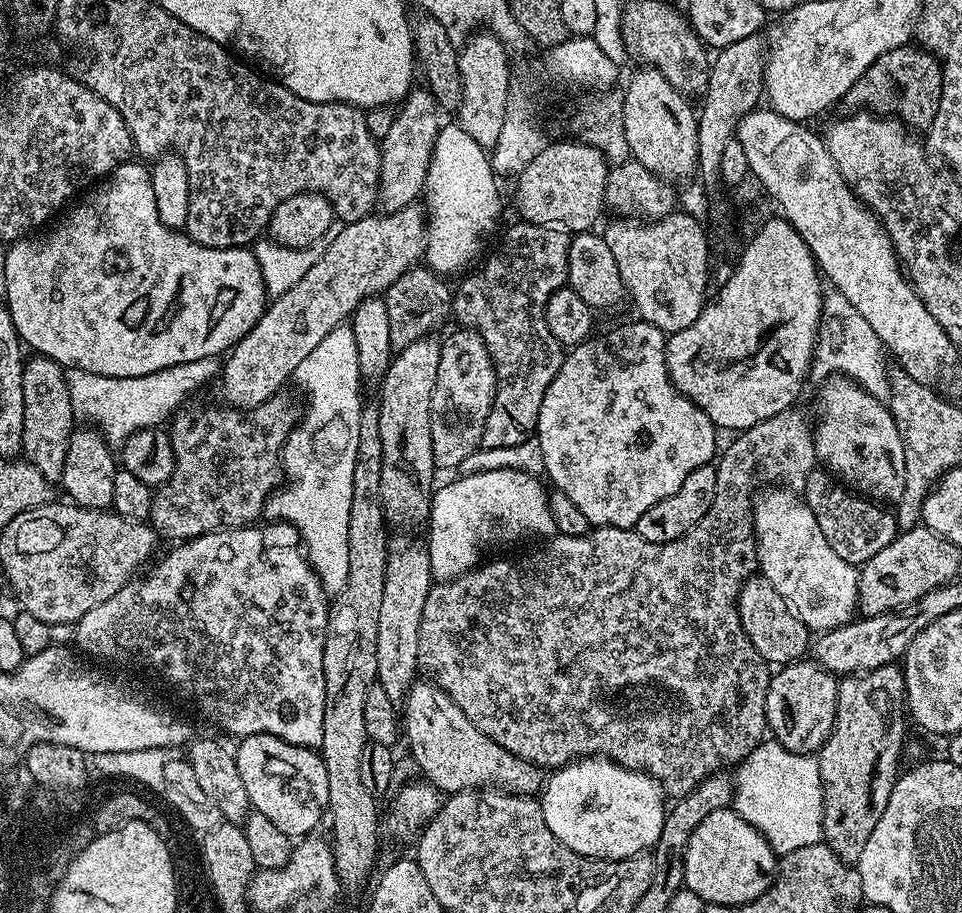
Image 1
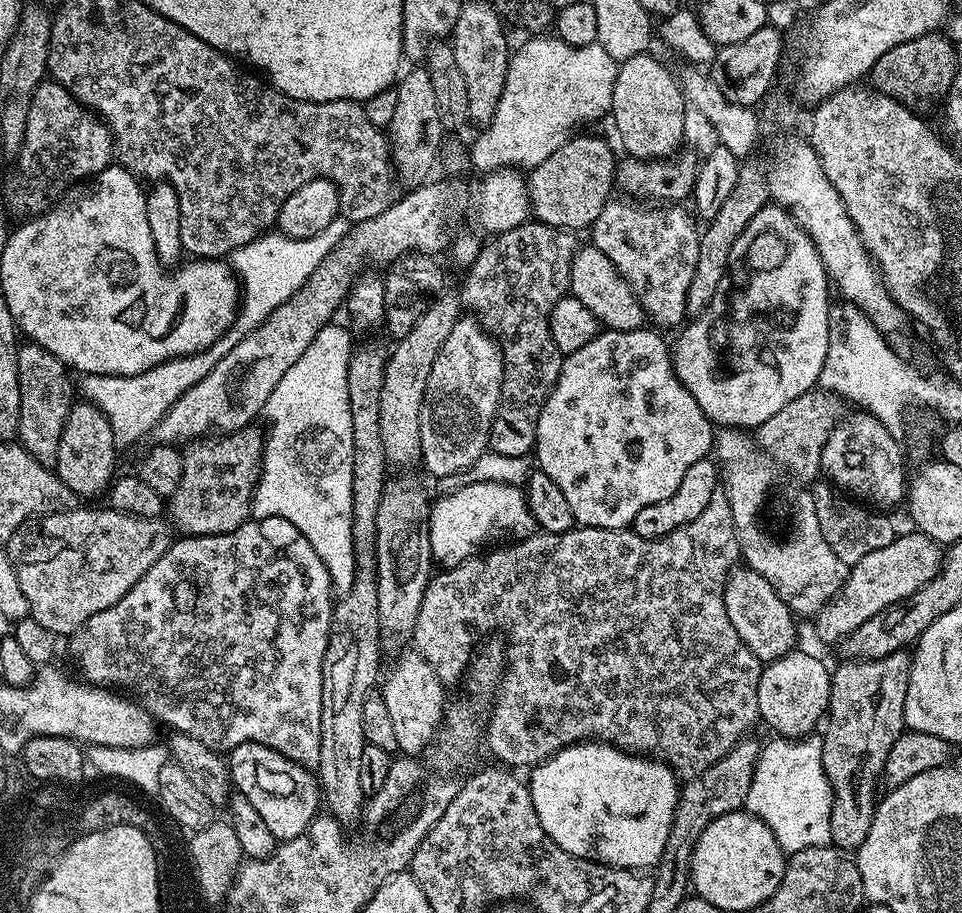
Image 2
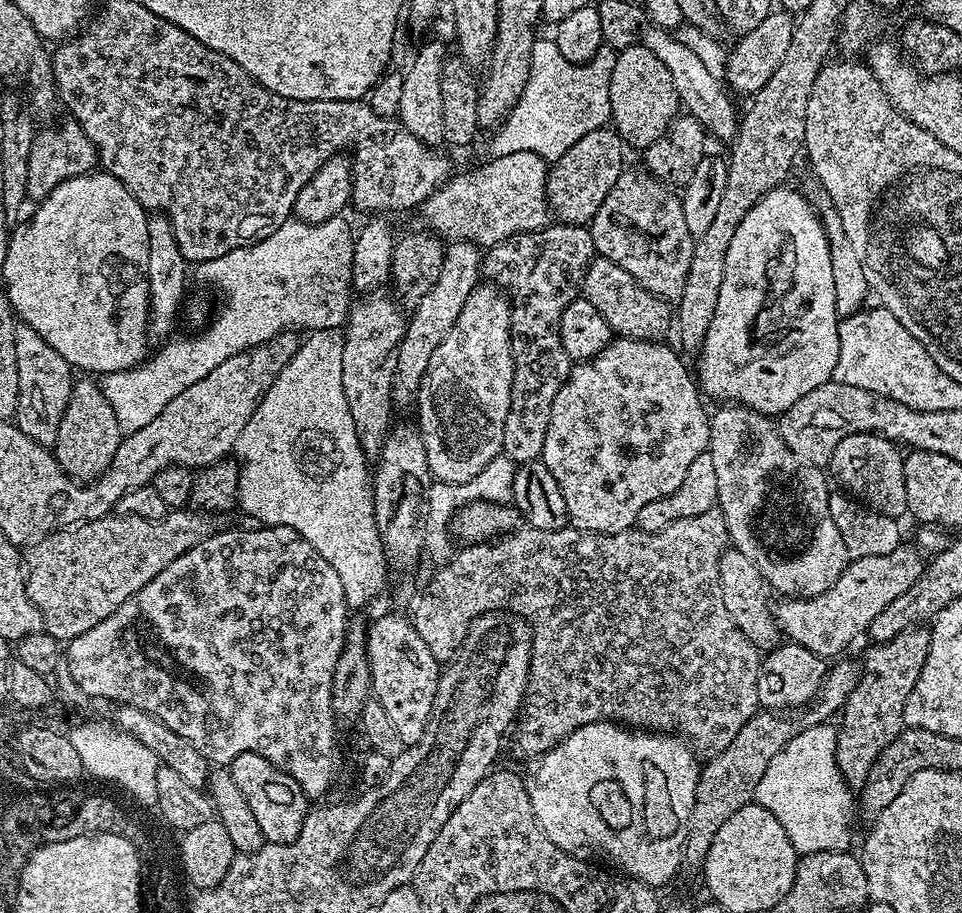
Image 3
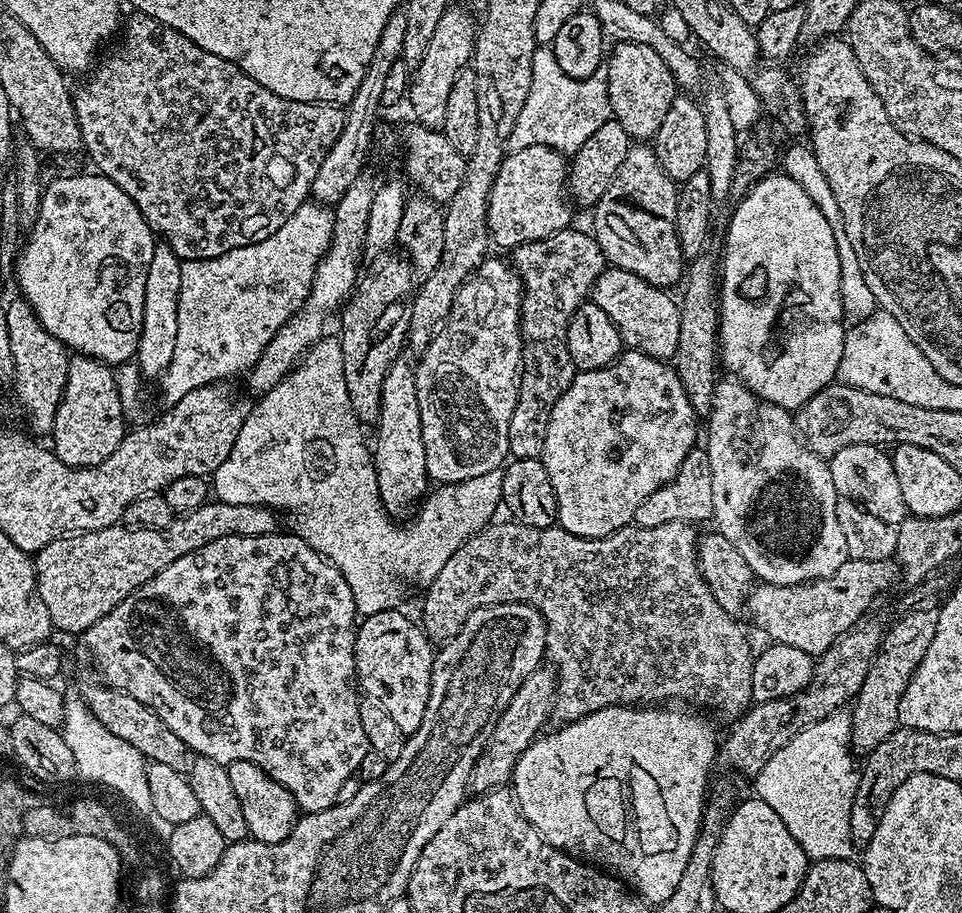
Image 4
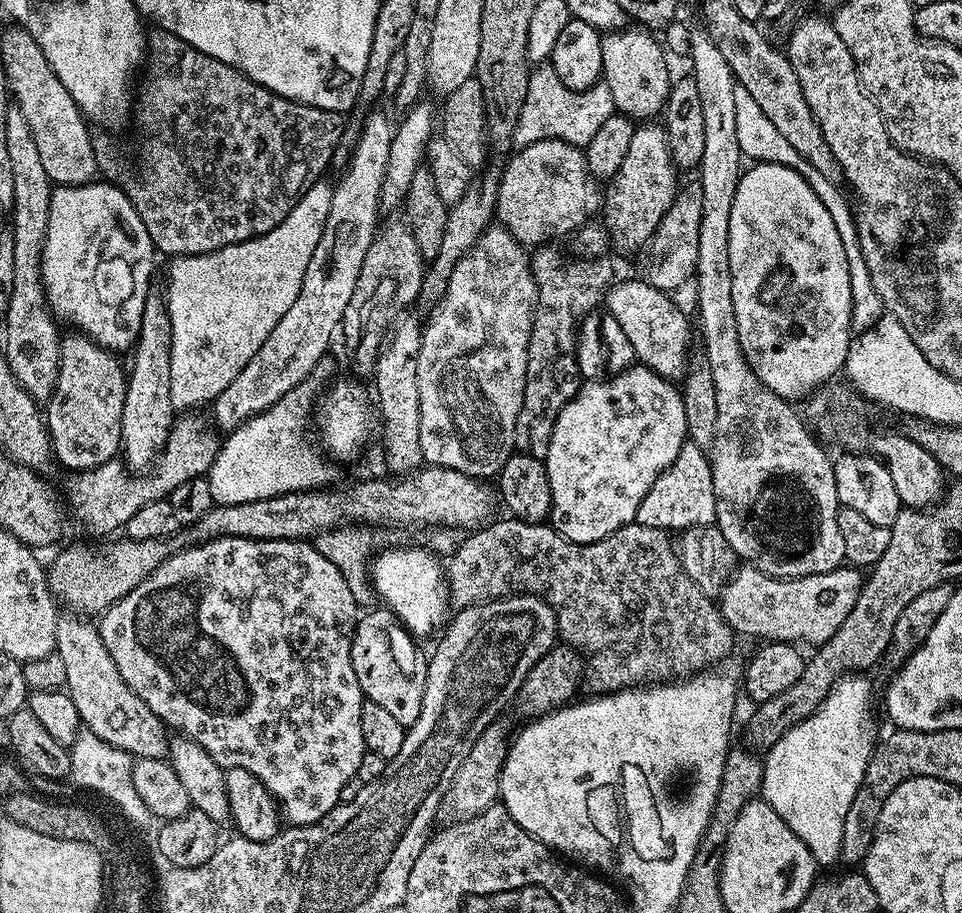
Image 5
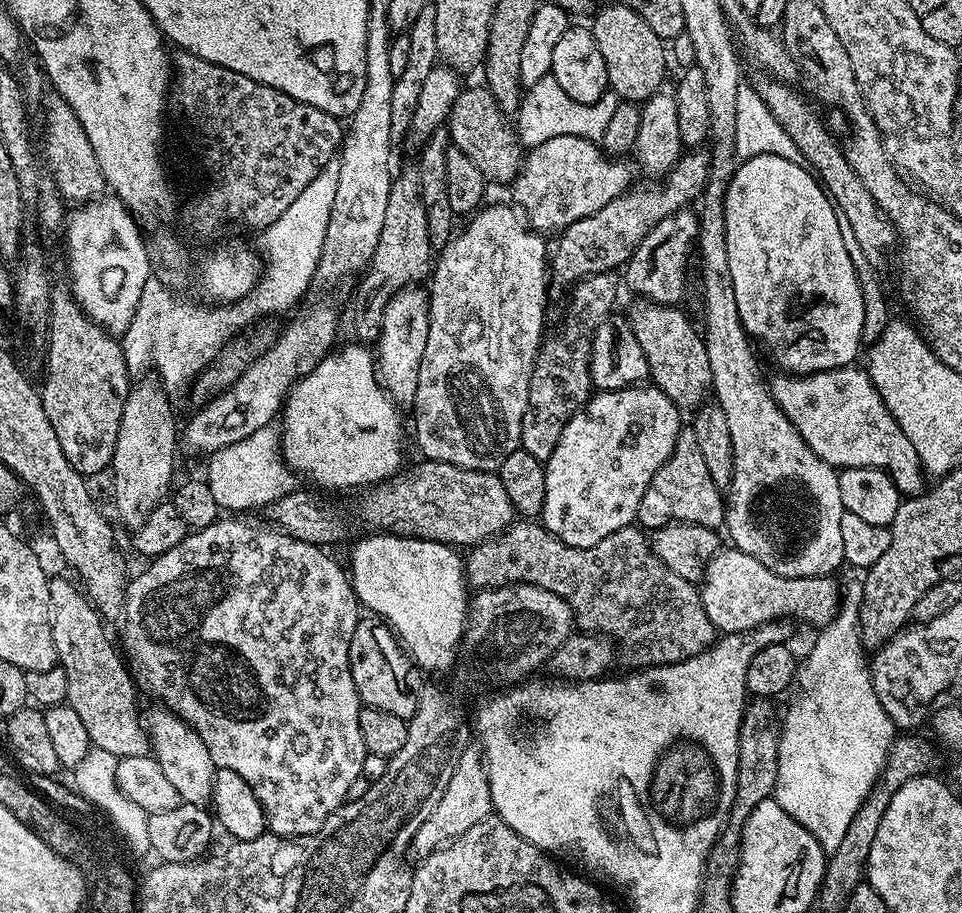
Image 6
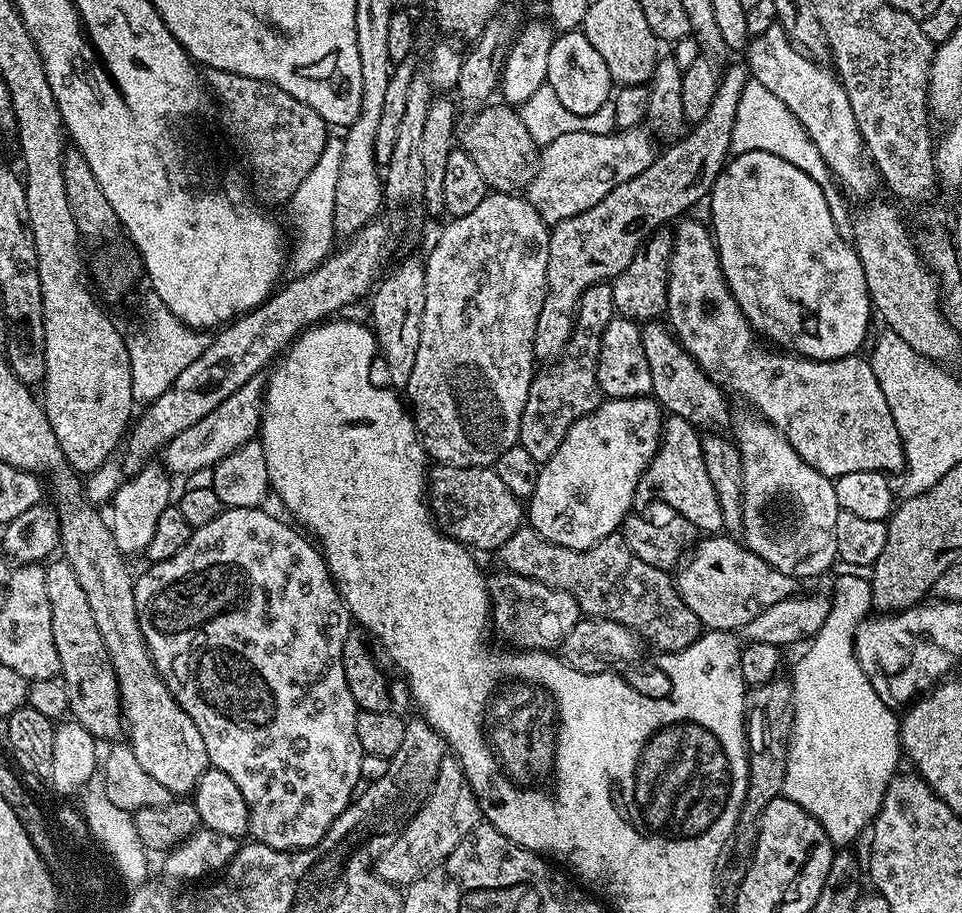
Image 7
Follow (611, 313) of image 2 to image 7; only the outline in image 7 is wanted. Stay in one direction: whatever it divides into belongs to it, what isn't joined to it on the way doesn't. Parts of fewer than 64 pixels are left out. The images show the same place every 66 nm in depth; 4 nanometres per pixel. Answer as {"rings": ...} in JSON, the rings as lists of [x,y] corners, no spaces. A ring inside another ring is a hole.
{"rings":[[[648,322],[642,328],[642,346],[646,350],[646,360],[650,362],[651,395],[656,403],[665,413],[686,418],[686,422],[697,426],[726,423],[728,404],[724,401],[719,386],[715,384],[717,381],[700,367],[700,363],[686,351],[675,335],[661,324]]]}

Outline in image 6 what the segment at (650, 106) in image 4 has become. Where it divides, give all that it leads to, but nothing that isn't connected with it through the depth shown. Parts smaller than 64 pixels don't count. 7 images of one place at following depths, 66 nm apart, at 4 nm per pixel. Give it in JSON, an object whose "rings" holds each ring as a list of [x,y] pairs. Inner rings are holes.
{"rings":[[[616,2],[598,12],[591,17],[593,20],[592,24],[590,23],[590,31],[606,62],[609,89],[624,102],[649,100],[652,93],[659,92],[661,86],[666,83],[665,45],[657,41],[654,30],[648,28],[647,22],[640,19],[640,16],[634,10],[628,9],[623,2]]]}

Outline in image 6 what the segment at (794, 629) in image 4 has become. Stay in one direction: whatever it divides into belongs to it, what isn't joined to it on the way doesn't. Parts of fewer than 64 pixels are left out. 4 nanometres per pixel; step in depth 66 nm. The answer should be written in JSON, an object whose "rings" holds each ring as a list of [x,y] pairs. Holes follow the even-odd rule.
{"rings":[[[732,546],[729,552],[721,550],[709,560],[698,591],[706,618],[710,618],[712,625],[724,634],[749,632],[785,618],[823,626],[831,622],[842,607],[841,585],[836,585],[832,579],[831,575],[806,578],[779,576],[774,574],[774,570],[762,566],[758,558],[750,558],[750,554],[739,552]]]}

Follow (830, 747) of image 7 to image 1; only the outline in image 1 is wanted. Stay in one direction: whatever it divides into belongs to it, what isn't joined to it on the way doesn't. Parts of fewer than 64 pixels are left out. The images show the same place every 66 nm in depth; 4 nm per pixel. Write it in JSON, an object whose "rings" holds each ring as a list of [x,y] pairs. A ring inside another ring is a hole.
{"rings":[[[765,739],[735,769],[731,807],[764,835],[777,857],[790,854],[790,850],[802,850],[802,846],[821,843],[824,791],[819,759],[806,752],[786,750],[775,739]]]}

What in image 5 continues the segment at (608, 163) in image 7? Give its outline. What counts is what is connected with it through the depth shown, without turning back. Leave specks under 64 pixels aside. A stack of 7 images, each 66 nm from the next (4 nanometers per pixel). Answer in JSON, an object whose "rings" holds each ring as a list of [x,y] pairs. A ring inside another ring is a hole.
{"rings":[[[560,140],[538,141],[513,151],[508,158],[508,165],[503,165],[500,184],[496,188],[495,219],[522,246],[544,246],[555,241],[552,240],[555,236],[575,233],[577,228],[584,227],[595,217],[592,216],[595,212],[597,215],[601,211],[602,188],[596,185],[599,183],[588,170],[588,157],[579,147]]]}

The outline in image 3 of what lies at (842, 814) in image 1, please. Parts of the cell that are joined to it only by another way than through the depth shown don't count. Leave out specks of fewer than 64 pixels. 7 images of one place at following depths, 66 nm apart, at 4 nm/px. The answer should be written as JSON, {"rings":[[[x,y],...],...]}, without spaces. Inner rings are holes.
{"rings":[[[913,626],[902,630],[902,634],[894,634],[894,638],[873,643],[862,659],[858,684],[846,698],[836,728],[836,761],[849,789],[859,790],[864,785],[870,766],[878,762],[878,754],[904,731],[906,698],[910,698],[914,682],[922,674],[926,654],[930,654],[931,637],[931,627]]]}

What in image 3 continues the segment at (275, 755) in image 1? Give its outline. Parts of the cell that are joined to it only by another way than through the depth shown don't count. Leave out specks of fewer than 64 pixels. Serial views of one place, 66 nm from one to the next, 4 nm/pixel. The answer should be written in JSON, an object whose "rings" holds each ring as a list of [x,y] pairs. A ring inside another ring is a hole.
{"rings":[[[253,752],[238,754],[238,758],[232,760],[230,771],[234,782],[238,782],[238,790],[242,790],[242,798],[246,798],[246,806],[250,806],[265,841],[269,844],[294,842],[310,811],[310,798],[302,790],[302,786],[298,786],[298,782],[294,782],[290,774],[278,770],[273,764],[266,762],[266,758]]]}

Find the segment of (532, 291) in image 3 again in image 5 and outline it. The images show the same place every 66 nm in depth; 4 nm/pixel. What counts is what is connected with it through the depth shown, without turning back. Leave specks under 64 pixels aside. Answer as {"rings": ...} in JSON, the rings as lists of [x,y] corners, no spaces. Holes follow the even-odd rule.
{"rings":[[[556,246],[537,247],[530,256],[532,277],[536,283],[536,309],[532,312],[528,343],[526,390],[516,423],[516,448],[521,453],[541,458],[548,455],[550,434],[562,406],[574,398],[582,383],[576,361],[576,333],[582,316],[580,308],[591,309],[596,291],[607,293],[614,283],[608,258],[573,258],[563,256],[552,247]]]}

